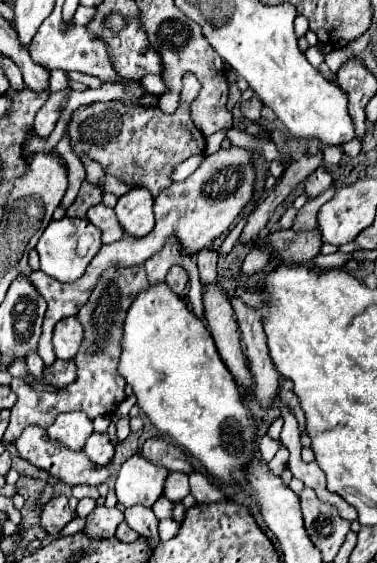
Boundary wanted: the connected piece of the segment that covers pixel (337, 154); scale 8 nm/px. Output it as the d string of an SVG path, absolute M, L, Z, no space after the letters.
M326 146L324 148L324 158L322 158L322 164L324 166L330 166L330 164L338 164L342 158L342 148L340 146Z

